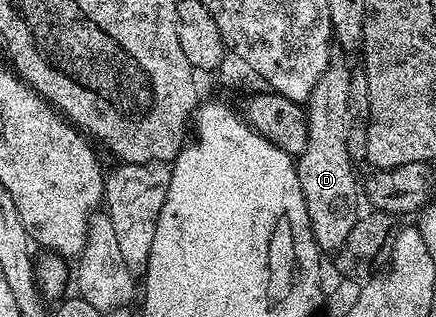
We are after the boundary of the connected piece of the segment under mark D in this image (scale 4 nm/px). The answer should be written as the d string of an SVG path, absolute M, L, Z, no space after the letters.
M330 59L327 70L315 82L307 101L307 150L296 157L297 177L303 190L313 241L325 254L336 253L347 242L347 234L359 218L359 180L353 177L354 161L347 154L347 98L351 94L353 72L343 61Z

